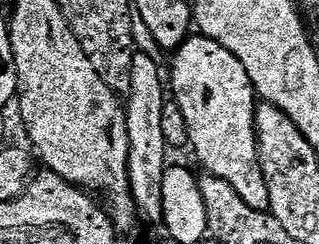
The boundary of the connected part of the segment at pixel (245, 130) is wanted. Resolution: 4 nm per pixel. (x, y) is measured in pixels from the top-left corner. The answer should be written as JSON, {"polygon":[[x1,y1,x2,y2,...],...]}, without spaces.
{"polygon":[[191,36,186,43,173,51,174,63,168,66,168,86,172,91,173,101,180,104,180,112,188,123,190,146,196,157,202,161,202,170,212,174,220,180,228,180,232,188,236,188,236,196,248,204,248,208,269,211,268,184,264,172,260,168,258,159,258,137,254,127,254,111,256,109,256,95,252,80,248,80,248,72,244,72,244,64,228,52,216,40,201,36]]}

